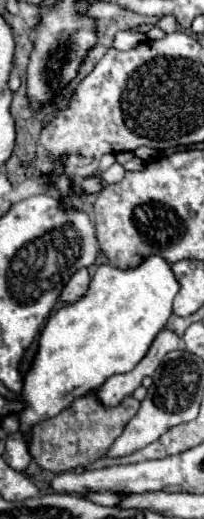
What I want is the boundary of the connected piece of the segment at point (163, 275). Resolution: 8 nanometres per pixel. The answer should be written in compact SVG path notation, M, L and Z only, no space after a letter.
M149 255L137 267L129 269L99 265L87 295L77 303L65 305L59 311L55 311L49 317L45 329L41 331L39 351L35 355L33 367L25 377L23 385L25 389L21 393L21 399L27 405L27 409L19 413L21 429L29 429L43 419L55 417L57 413L67 409L73 403L73 399L99 389L111 375L131 371L145 357L157 333L165 329L167 319L173 313L171 305L177 291L179 291L179 281L171 273L171 263L165 261L161 255Z

